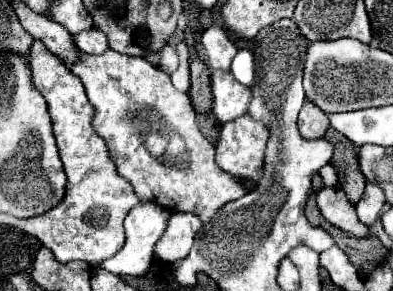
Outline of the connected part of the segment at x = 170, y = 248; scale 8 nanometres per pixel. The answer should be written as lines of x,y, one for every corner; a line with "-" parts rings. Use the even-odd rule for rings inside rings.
172,213
164,235
156,243
156,257
166,263
184,259
190,253
190,247
202,227
204,223
200,221
200,217
192,213

